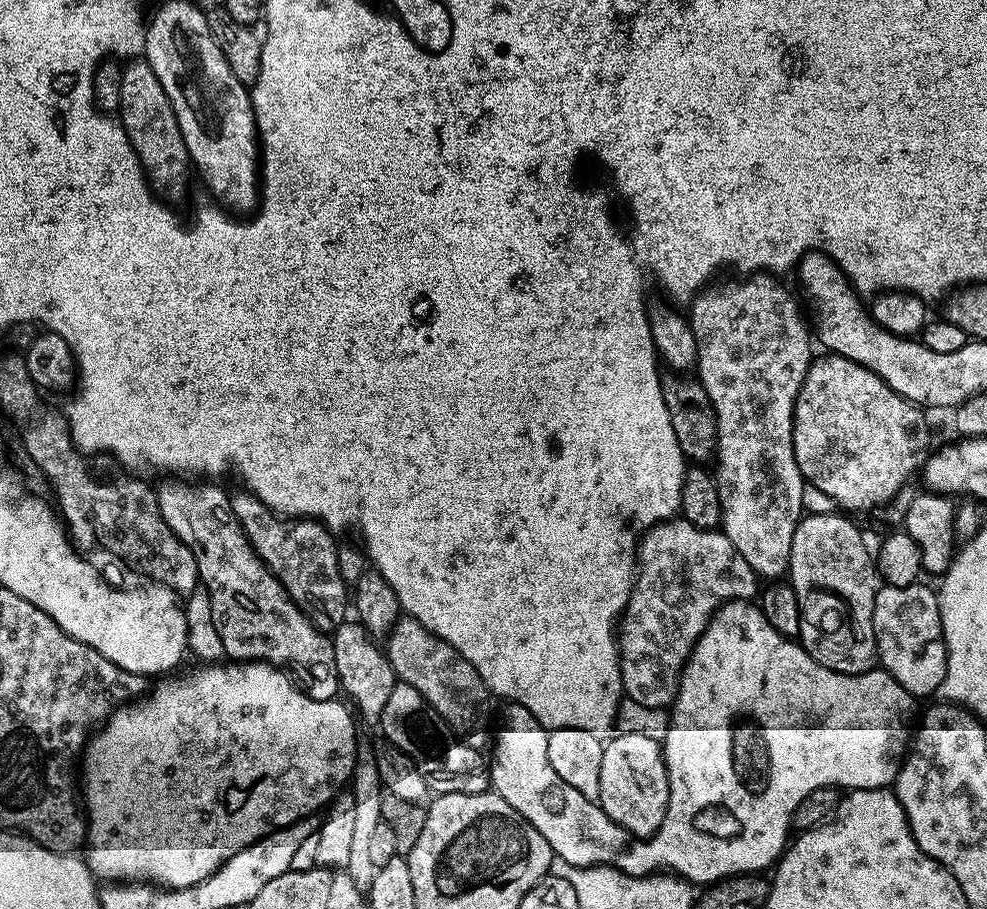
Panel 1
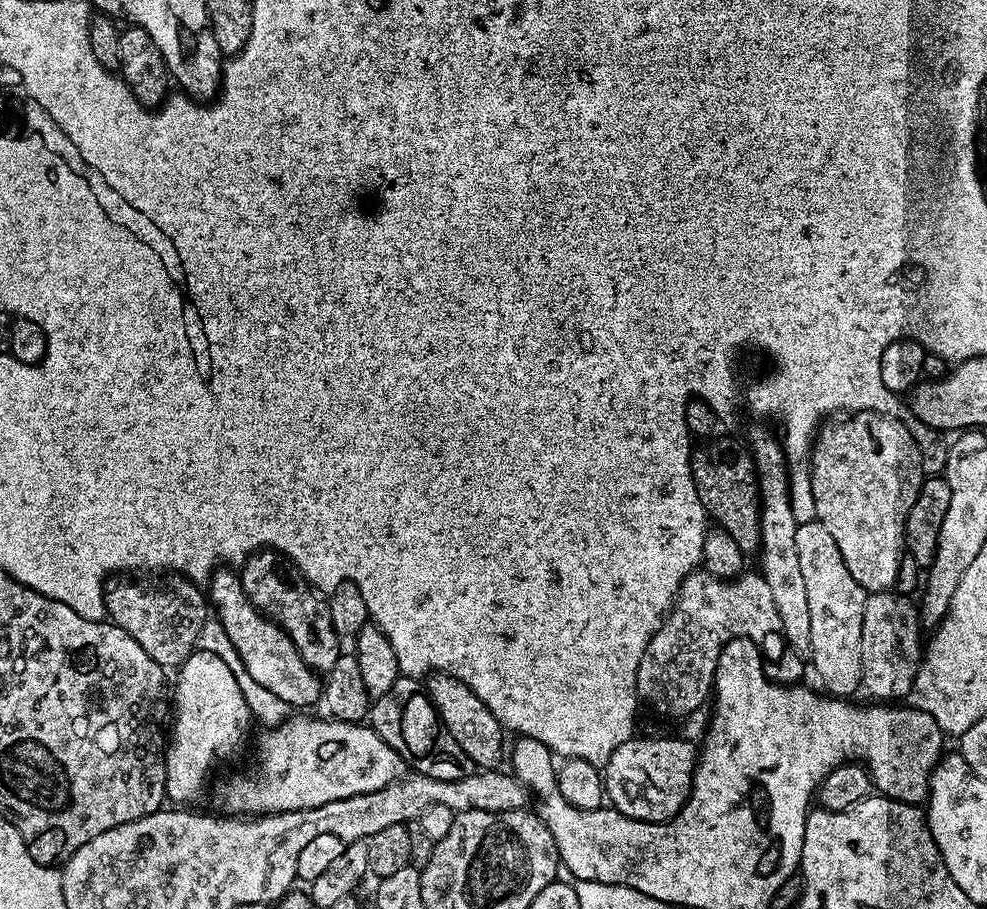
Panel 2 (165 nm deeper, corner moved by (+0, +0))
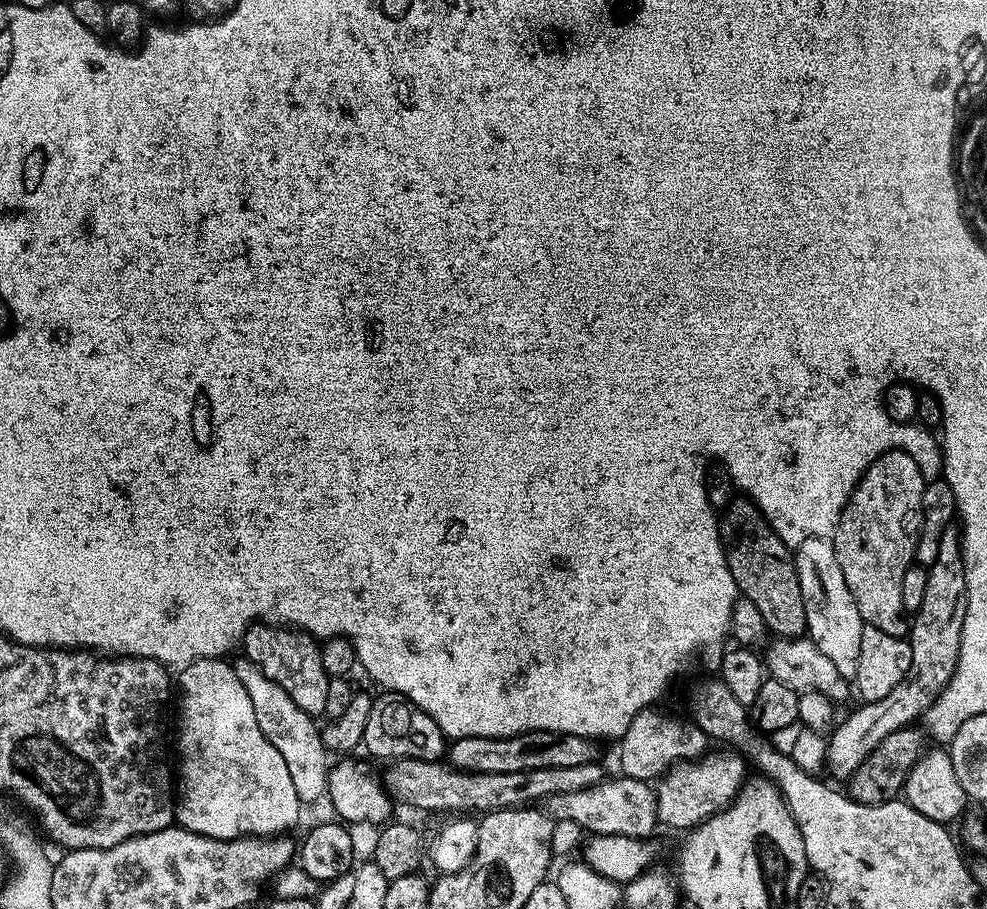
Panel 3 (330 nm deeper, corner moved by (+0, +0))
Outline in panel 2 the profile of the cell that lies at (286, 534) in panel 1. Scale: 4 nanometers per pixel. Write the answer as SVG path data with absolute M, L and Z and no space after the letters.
M261 550L252 553L238 572L240 585L263 616L273 620L294 642L298 654L317 674L326 674L342 655L342 639L331 622L327 599L317 592L290 560L285 560L275 550Z

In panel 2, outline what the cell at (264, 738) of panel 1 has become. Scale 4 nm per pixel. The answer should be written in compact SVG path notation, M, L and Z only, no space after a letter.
M292 714L276 727L265 727L261 731L261 736L256 740L256 772L250 773L249 776L236 776L233 780L226 781L220 788L220 804L225 808L225 810L223 809L225 813L243 814L248 818L255 818L257 816L272 816L276 812L310 810L318 806L326 806L326 802L338 802L342 798L354 798L354 794L370 794L374 790L382 790L386 786L397 783L405 775L406 765L402 757L393 748L386 746L386 742L371 726L365 726L363 723L347 724L341 720L333 720L331 718L319 720L316 716L308 715L312 714Z

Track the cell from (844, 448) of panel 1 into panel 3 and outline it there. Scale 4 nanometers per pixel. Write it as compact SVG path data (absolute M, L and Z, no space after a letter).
M901 451L884 452L856 483L852 497L840 515L840 525L831 537L838 554L838 566L842 566L842 578L846 578L846 586L850 586L858 614L867 627L883 630L886 634L907 637L910 632L910 620L902 602L902 574L906 574L906 570L914 563L920 523L924 520L925 483L921 470L910 454Z

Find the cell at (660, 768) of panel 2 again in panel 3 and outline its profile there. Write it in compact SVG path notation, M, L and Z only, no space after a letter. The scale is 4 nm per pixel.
M709 750L699 760L687 759L682 764L675 764L660 777L655 785L656 819L668 828L691 830L703 820L721 812L732 799L739 794L746 783L744 768L746 761L735 750Z

